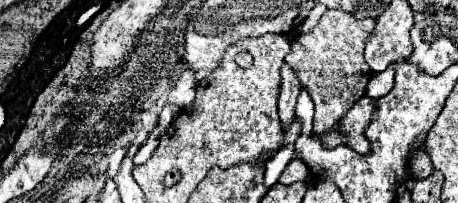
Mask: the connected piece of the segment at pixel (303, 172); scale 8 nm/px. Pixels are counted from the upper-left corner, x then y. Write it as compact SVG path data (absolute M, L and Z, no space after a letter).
M296 159L296 161L288 163L288 167L284 169L284 173L282 173L282 177L280 177L278 183L282 183L282 185L292 185L292 183L296 183L296 181L306 181L308 177L310 177L310 171L308 171L306 163L300 161L300 159Z

